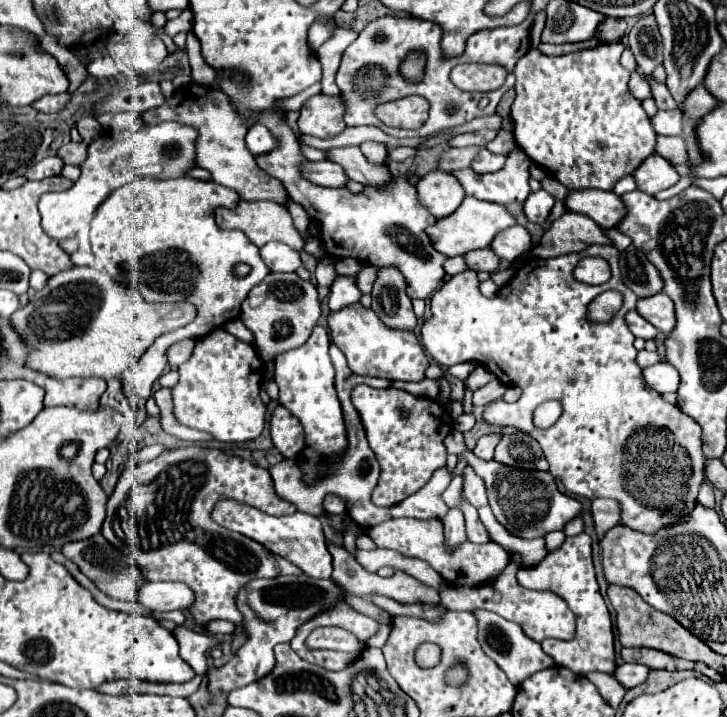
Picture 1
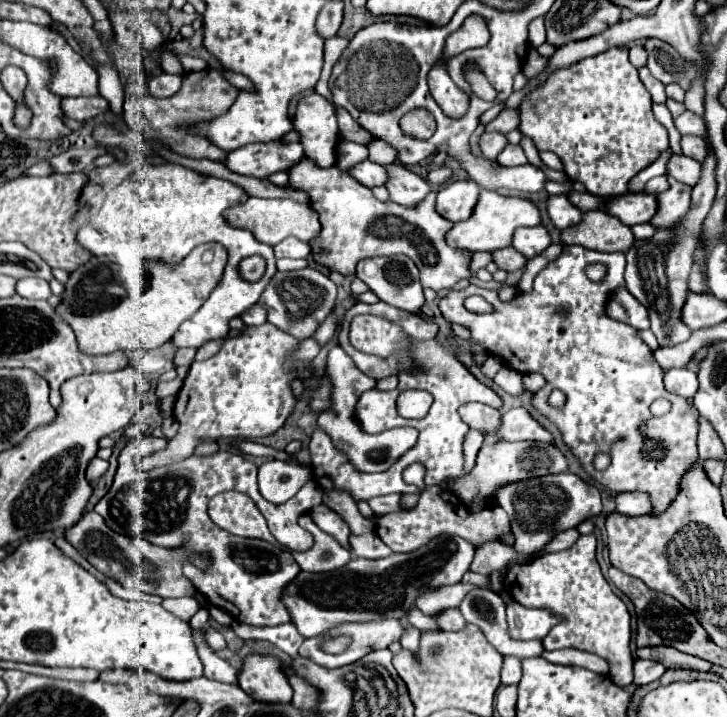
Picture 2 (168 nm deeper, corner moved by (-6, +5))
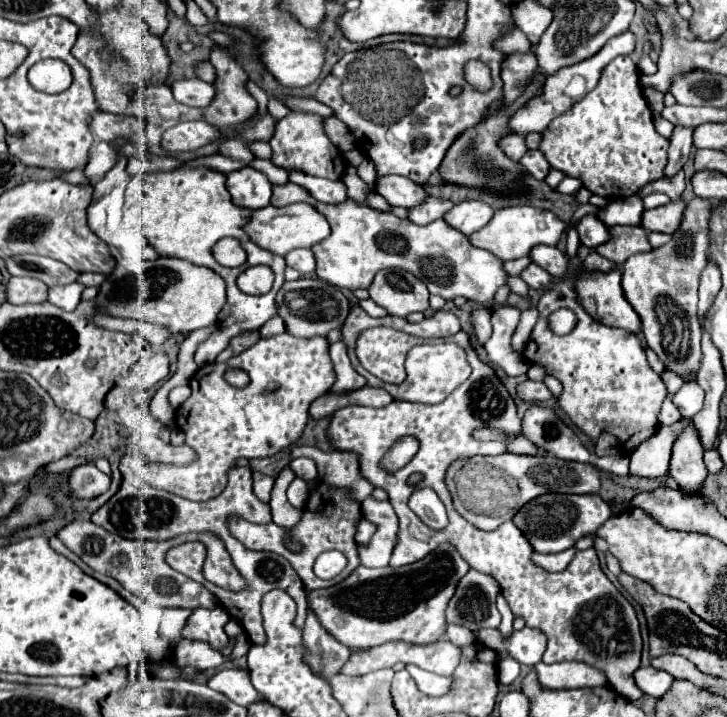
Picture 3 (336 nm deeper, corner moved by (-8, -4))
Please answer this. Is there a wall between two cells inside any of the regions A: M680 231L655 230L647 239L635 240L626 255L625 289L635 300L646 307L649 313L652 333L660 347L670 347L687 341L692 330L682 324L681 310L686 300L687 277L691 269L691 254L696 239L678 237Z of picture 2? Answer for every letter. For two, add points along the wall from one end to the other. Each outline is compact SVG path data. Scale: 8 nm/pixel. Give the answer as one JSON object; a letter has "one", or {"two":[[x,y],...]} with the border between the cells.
{"A":"one"}

